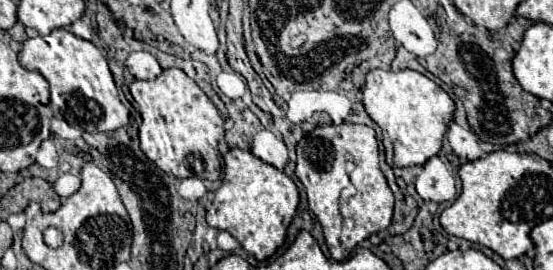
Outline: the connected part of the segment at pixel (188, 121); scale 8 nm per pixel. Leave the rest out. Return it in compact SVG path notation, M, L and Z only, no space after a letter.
M163 69L155 81L133 81L129 91L139 105L141 151L165 173L183 177L199 177L217 181L221 177L221 163L217 157L217 143L225 135L223 119L199 85L181 69Z

